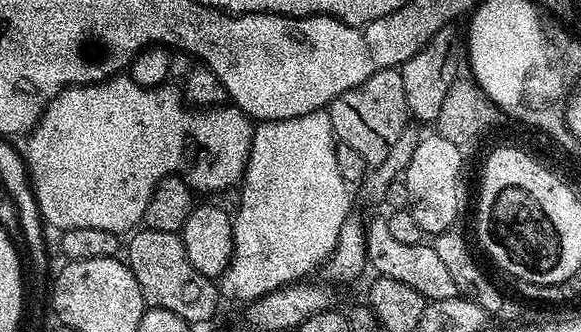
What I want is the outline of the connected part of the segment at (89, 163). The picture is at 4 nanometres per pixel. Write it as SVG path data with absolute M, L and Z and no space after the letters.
M114 76L105 79L104 82L93 82L90 86L67 86L45 105L41 119L24 139L26 142L25 150L23 149L23 159L28 169L28 178L32 183L33 195L37 198L38 212L50 227L53 225L57 232L64 232L71 228L103 228L103 232L111 232L121 236L142 225L147 200L153 195L153 190L162 178L168 178L170 175L180 176L197 192L201 192L201 190L225 190L228 186L233 185L236 187L244 179L245 165L249 159L249 149L253 143L254 123L242 110L237 109L232 104L208 108L190 108L183 101L182 91L178 87L176 90L175 87L177 86L173 84L140 86L135 84L135 80L131 80L127 76Z

